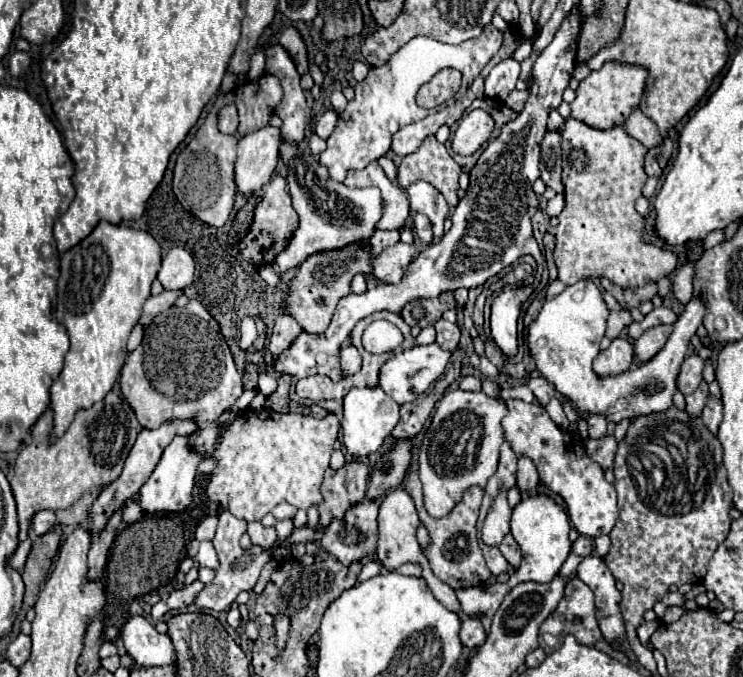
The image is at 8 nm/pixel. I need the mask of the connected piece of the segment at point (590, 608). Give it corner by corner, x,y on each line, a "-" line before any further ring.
571,577
567,581
563,599
559,601
557,609
543,621
539,633
551,633
559,639
571,633
581,645
587,647
595,647
595,643
603,639
597,623
593,591
579,577

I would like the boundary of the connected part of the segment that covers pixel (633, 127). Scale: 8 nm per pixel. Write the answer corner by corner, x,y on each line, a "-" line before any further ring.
635,109
635,111
631,113
631,117
625,121
625,129
629,131
631,137
635,137
635,139
637,139
639,143
643,143
647,149
657,147
657,145
661,145
661,143
665,141
665,137
659,133
657,125
655,125
649,117
645,117
645,115
641,113
641,109

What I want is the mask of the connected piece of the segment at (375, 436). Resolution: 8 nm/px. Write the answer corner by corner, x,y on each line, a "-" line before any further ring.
381,387
351,389
343,399
343,419
341,419
343,445
347,453
353,455
355,459
369,457
369,453
377,451
383,445
385,437
391,435
397,421
399,421
399,405

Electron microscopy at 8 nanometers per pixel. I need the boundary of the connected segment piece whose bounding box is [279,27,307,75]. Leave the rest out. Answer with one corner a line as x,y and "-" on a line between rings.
295,27
285,29
279,37
279,45
289,53
289,57
293,59
293,63
297,67
297,71
301,75
305,75
307,73
307,49
305,49
305,43
303,43
299,31

